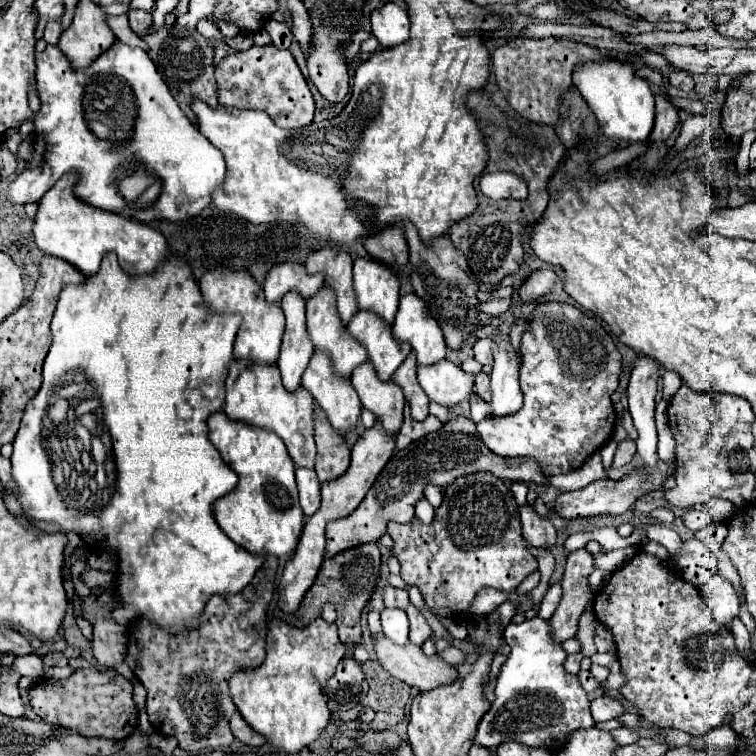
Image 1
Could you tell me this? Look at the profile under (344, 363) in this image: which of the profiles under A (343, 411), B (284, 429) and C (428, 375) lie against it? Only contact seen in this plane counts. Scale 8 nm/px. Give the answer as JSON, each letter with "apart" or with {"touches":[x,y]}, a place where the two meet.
{"A":{"touches":[332,362]},"B":"apart","C":"apart"}

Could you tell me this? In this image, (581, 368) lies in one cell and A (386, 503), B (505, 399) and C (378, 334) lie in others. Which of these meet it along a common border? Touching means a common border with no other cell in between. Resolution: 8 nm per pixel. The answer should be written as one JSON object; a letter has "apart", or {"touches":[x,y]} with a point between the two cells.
{"A":{"touches":[509,457]},"B":{"touches":[521,393]},"C":"apart"}

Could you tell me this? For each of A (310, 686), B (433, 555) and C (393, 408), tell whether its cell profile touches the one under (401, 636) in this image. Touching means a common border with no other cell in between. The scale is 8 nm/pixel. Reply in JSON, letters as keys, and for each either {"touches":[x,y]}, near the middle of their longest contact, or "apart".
{"A":"apart","B":"apart","C":"apart"}

